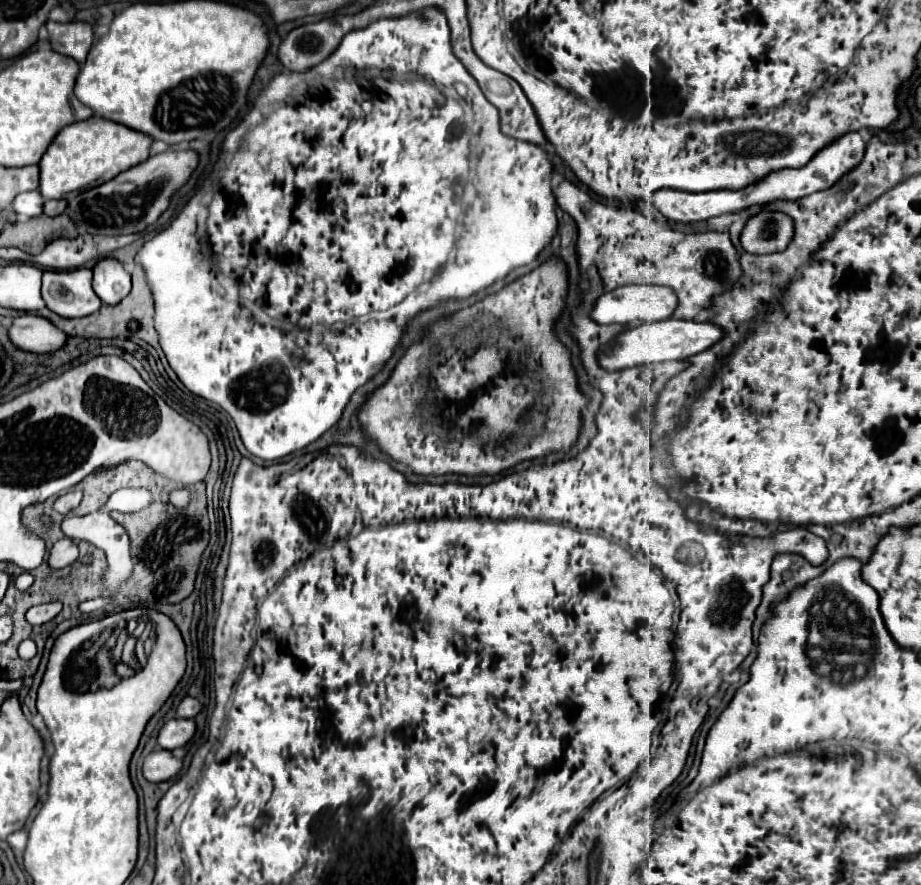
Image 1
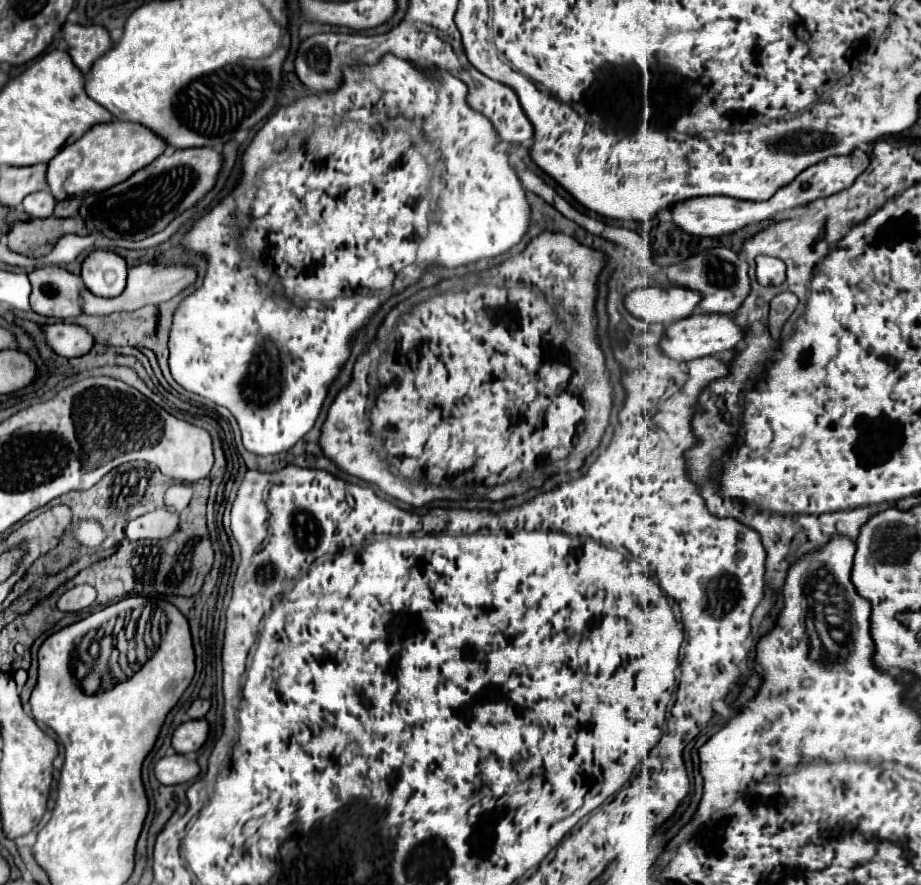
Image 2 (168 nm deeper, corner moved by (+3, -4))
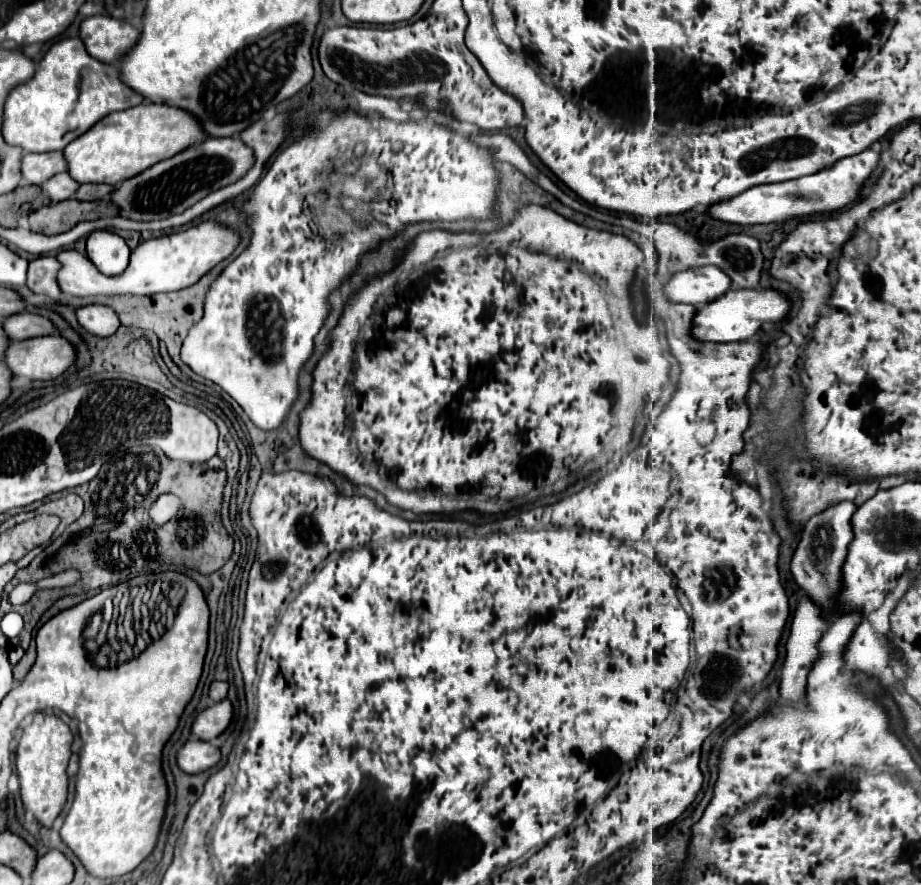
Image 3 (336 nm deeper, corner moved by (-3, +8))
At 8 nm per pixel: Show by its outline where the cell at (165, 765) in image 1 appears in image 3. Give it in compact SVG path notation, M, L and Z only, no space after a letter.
M190 739L180 751L178 751L178 765L186 773L202 773L214 767L220 761L220 749L212 743Z

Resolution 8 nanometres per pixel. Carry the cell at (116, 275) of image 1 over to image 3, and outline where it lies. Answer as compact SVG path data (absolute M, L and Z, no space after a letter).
M110 231L90 233L86 241L86 251L90 261L104 275L120 275L126 269L130 257L130 249L124 239Z

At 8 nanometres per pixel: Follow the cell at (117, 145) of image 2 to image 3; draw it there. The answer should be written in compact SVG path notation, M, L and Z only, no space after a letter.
M144 103L106 115L90 131L66 145L64 157L68 161L68 173L78 183L116 185L128 177L136 177L136 173L142 173L162 159L174 157L180 153L180 149L188 149L188 145L196 145L196 141L204 139L206 137L200 133L200 125L196 125L196 117L192 117L192 113L172 109L170 105Z

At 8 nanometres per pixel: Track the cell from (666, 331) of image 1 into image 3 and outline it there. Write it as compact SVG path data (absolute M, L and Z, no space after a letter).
M734 287L722 297L718 297L716 301L696 311L692 335L700 341L716 341L716 343L746 341L762 327L762 323L784 321L790 309L792 309L790 299L776 289L736 289Z

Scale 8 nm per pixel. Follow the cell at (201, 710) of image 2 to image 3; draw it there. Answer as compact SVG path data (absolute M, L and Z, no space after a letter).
M212 681L210 685L210 699L222 701L228 695L228 683L226 681Z

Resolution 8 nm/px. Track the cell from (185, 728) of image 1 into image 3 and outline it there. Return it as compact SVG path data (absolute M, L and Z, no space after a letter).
M228 699L208 707L206 711L202 711L194 725L192 725L192 733L196 737L200 737L202 741L212 741L216 739L220 733L226 731L226 727L232 721L232 703Z

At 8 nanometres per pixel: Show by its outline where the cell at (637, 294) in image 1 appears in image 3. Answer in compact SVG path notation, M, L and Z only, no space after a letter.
M698 267L676 273L666 285L666 297L672 303L690 303L702 307L732 287L732 279L726 277L718 267Z

